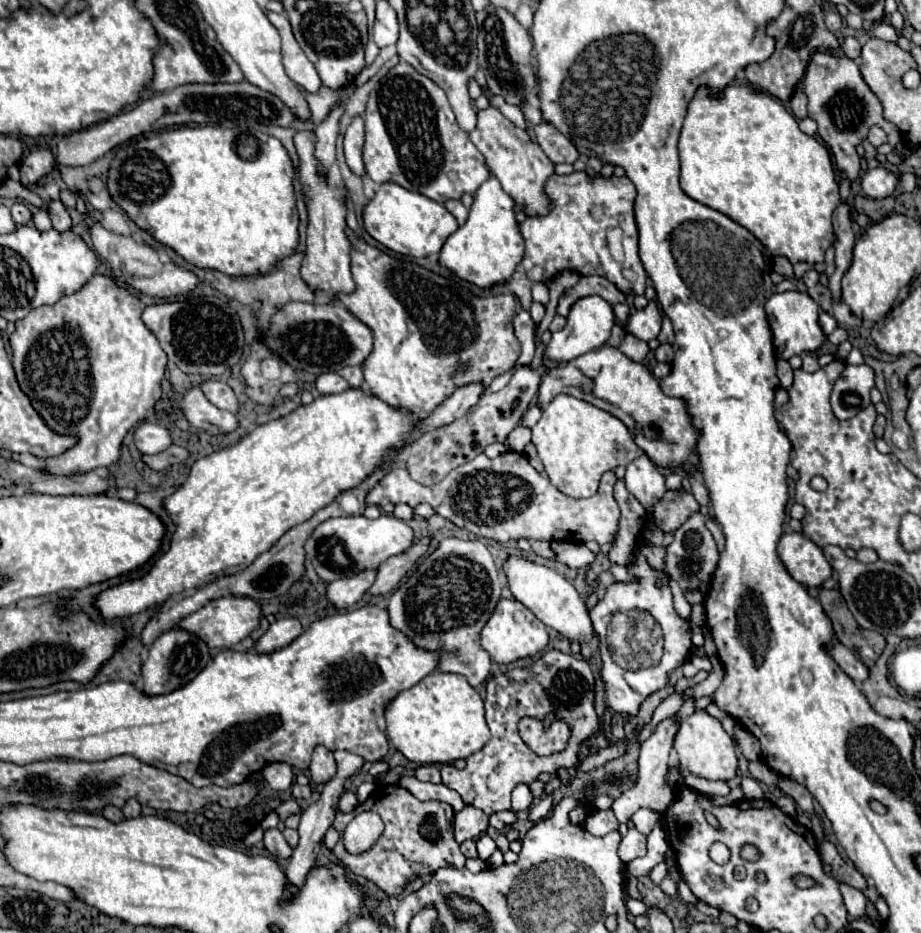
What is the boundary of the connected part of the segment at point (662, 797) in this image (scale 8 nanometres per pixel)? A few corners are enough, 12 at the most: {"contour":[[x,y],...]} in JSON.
{"contour":[[674,718],[662,720],[640,746],[638,778],[614,800],[628,824],[640,808],[664,812],[674,794],[668,758]]}

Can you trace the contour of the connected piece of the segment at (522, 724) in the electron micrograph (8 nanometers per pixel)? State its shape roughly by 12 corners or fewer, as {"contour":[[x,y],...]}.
{"contour":[[533,718],[518,724],[524,744],[538,756],[550,756],[568,746],[570,726],[552,720],[544,732]]}

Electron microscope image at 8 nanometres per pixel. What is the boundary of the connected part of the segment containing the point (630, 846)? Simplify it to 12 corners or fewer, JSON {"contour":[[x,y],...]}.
{"contour":[[634,826],[622,836],[618,854],[624,864],[646,854],[646,836]]}

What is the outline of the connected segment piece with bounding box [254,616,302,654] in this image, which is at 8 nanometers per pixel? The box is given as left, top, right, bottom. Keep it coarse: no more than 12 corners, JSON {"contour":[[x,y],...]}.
{"contour":[[280,618],[254,642],[254,650],[270,654],[302,634],[296,618]]}

